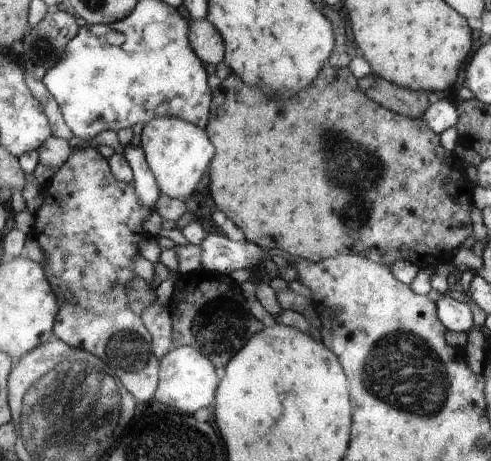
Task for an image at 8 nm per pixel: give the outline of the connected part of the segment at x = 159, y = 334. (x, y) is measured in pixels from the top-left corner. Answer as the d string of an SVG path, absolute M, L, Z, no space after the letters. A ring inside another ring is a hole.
M158 299L144 308L142 320L152 337L153 353L162 358L175 347L172 340L171 315L167 305L162 305Z

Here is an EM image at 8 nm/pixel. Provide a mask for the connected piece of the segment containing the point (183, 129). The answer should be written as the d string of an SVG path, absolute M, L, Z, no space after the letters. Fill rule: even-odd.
M160 116L149 121L140 137L148 167L154 174L159 192L174 199L186 200L206 172L214 156L214 144L207 131L176 116Z

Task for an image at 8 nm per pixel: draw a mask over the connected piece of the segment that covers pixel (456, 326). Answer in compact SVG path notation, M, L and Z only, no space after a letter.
M442 296L438 306L438 318L451 333L467 333L473 324L473 310L470 306L453 300L450 296Z

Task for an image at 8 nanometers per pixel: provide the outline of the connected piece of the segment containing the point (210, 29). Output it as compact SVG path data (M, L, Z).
M207 18L197 20L192 19L190 22L190 44L192 51L207 64L217 66L220 62L224 61L226 57L226 44L222 42L223 36L219 34L219 31L207 20Z

